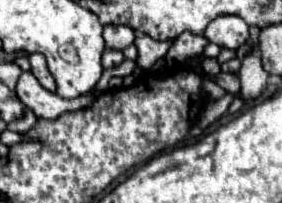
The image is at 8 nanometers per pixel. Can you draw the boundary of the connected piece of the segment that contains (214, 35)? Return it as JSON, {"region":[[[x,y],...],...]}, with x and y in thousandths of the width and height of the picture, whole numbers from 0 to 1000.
{"region":[[[773,79],[738,118],[723,177],[780,236],[837,246],[879,187],[879,118],[844,79]]]}

